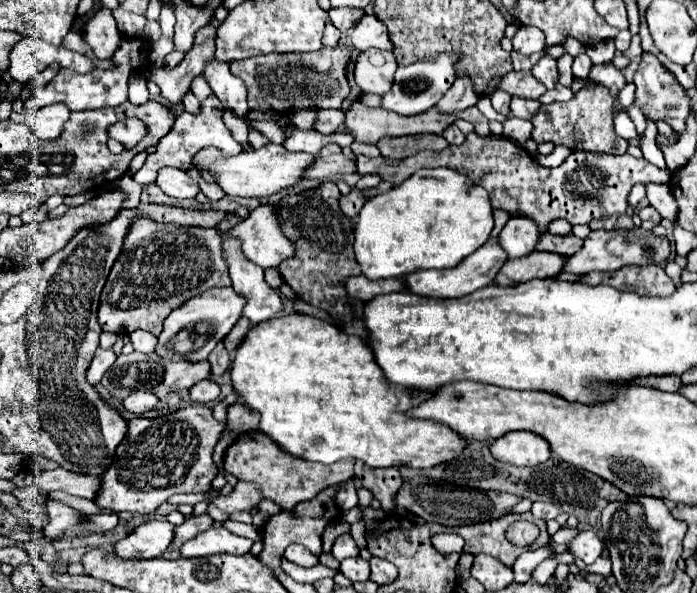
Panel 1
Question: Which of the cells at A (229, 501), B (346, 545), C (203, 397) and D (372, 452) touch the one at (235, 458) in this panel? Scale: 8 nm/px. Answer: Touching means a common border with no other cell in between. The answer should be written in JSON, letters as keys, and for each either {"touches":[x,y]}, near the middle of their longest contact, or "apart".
{"A":{"touches":[254,482]},"B":"apart","C":"apart","D":{"touches":[301,457]}}

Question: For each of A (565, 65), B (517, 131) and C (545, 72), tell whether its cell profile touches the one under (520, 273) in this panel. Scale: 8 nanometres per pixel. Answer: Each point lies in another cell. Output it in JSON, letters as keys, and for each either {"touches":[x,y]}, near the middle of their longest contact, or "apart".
{"A":"apart","B":"apart","C":"apart"}

